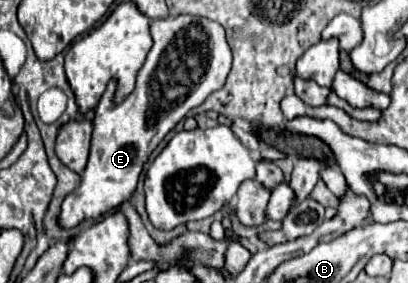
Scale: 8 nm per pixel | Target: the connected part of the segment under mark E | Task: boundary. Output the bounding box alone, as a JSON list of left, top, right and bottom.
[57,16,233,228]

